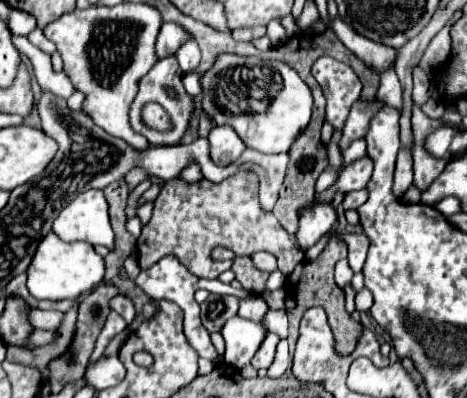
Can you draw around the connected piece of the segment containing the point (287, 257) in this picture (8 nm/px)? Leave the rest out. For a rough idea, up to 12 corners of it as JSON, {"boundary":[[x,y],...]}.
{"boundary":[[252,172],[168,180],[136,240],[138,266],[176,256],[218,278],[266,250],[288,276],[304,254],[260,210]]}

